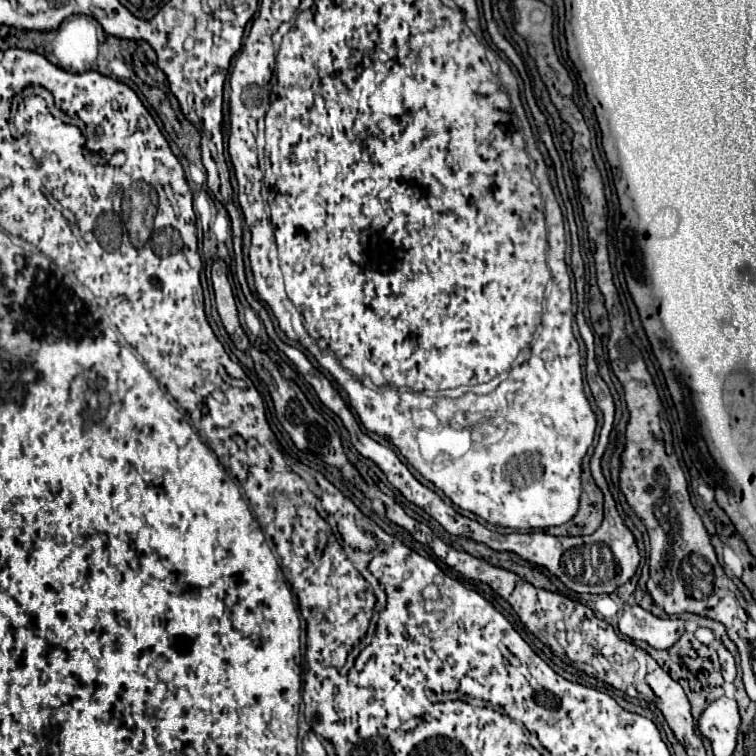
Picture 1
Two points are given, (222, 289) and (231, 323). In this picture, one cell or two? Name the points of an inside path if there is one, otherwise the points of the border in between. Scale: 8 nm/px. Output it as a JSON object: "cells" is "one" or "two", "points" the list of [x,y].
{"cells":"one","points":[[224,306]]}

